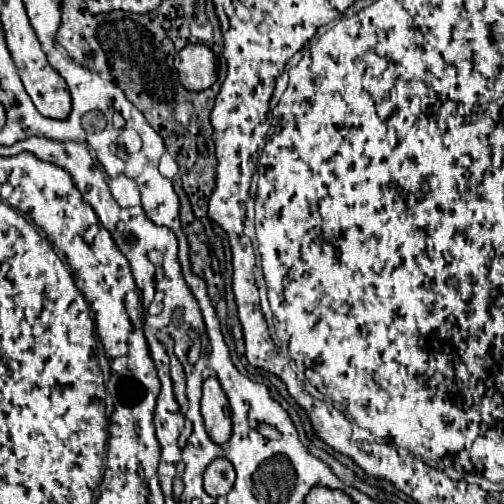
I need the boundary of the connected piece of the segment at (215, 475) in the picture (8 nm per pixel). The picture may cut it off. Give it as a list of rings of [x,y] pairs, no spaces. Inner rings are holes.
[[[217,458],[205,470],[205,492],[213,498],[227,496],[235,482],[235,470],[229,460]]]

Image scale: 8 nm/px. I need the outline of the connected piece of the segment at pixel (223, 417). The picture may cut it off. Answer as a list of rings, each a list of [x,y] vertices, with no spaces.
[[[207,378],[203,384],[201,414],[205,418],[205,430],[215,444],[223,444],[231,438],[231,410],[217,378]]]

